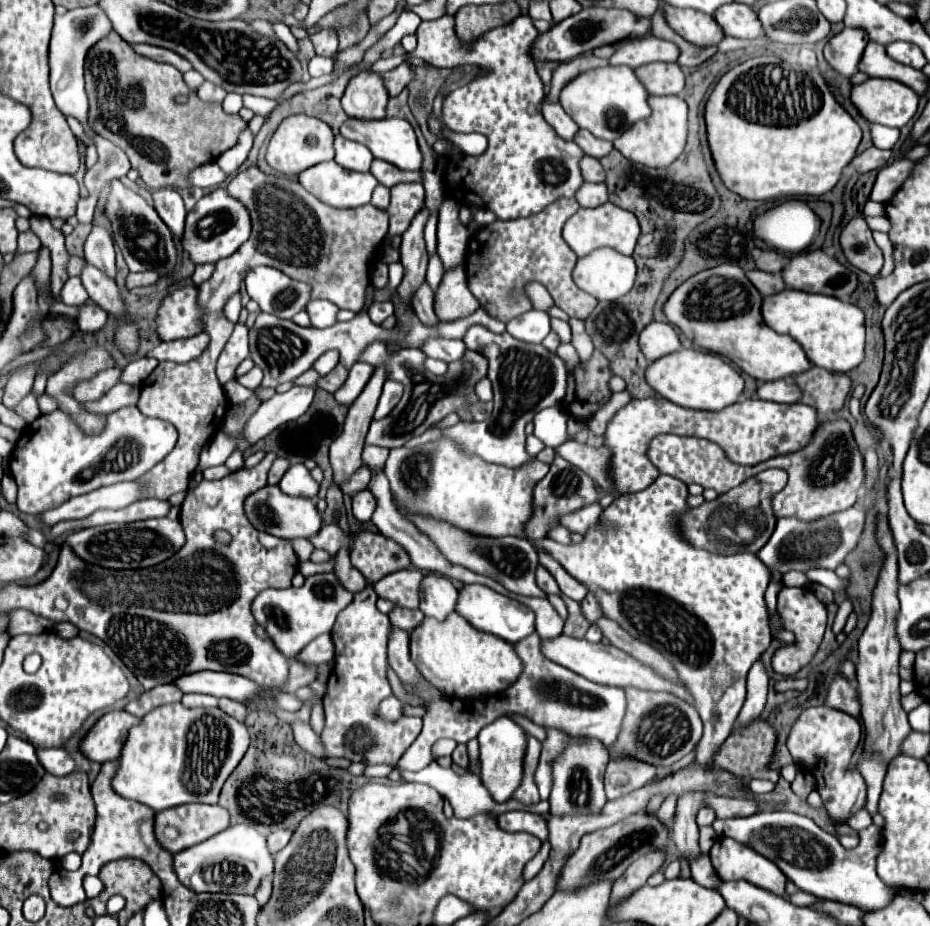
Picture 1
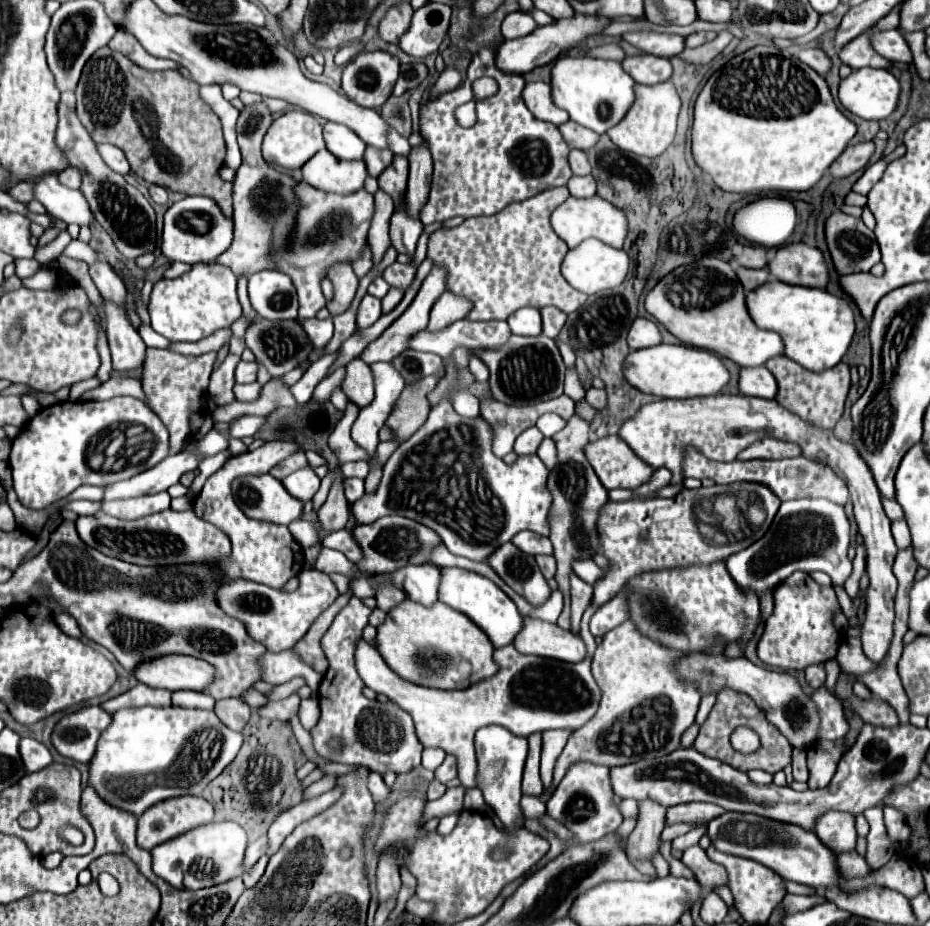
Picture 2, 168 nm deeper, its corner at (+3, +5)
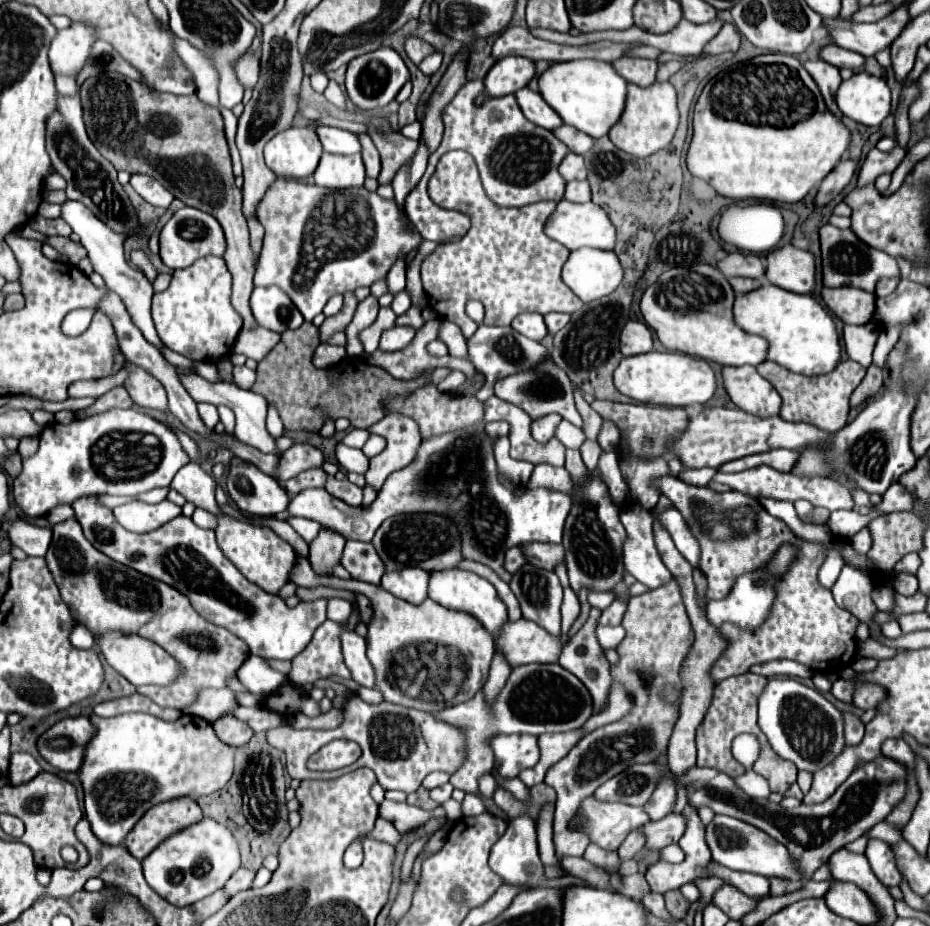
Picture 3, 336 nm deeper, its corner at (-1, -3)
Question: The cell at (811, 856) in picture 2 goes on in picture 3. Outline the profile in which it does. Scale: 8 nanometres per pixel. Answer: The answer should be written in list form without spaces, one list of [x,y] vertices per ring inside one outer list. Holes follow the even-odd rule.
[[[716,815],[714,821],[706,827],[706,843],[712,851],[714,861],[722,863],[728,869],[736,871],[748,871],[764,877],[780,877],[780,879],[790,879],[790,881],[804,881],[802,869],[798,861],[788,853],[788,849],[766,835],[764,831],[756,829],[754,825],[748,825],[740,819],[726,817],[726,815]]]

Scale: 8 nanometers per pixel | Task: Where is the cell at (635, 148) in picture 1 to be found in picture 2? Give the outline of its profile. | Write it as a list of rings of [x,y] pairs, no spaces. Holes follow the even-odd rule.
[[[672,81],[656,83],[652,87],[636,85],[634,91],[636,91],[634,107],[628,109],[628,115],[624,115],[624,119],[616,127],[608,129],[608,137],[622,151],[630,151],[630,153],[636,153],[642,157],[658,157],[674,141],[676,119],[678,119],[678,111],[680,111],[680,97],[678,97]]]

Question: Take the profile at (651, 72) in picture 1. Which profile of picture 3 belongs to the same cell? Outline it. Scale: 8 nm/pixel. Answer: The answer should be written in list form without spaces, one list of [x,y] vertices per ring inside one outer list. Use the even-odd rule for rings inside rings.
[[[620,57],[612,67],[628,83],[634,83],[634,85],[640,85],[640,87],[650,87],[652,83],[656,83],[658,61],[636,59],[636,57]]]

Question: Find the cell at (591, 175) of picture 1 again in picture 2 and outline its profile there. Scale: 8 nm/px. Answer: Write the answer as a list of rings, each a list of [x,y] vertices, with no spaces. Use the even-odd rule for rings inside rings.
[[[572,149],[568,155],[568,163],[574,175],[590,175],[590,163],[586,159],[586,153],[580,149]]]

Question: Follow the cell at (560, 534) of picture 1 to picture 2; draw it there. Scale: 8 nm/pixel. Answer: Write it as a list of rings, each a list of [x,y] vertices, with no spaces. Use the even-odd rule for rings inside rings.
[[[574,561],[574,573],[584,579],[588,585],[596,583],[596,579],[600,579],[600,567],[594,561]]]

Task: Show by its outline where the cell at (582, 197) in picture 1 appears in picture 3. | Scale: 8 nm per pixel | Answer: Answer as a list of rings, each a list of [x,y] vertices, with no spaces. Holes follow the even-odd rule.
[[[570,181],[566,185],[566,201],[574,201],[574,203],[586,203],[592,199],[592,191],[590,185],[586,181]]]

